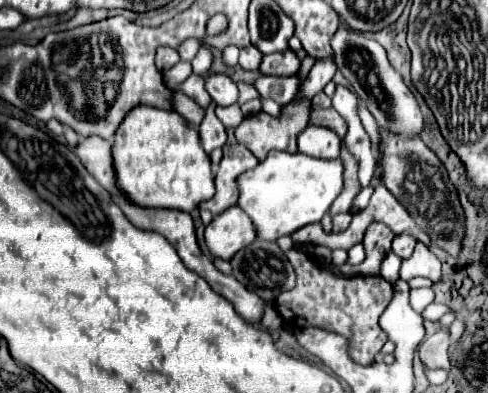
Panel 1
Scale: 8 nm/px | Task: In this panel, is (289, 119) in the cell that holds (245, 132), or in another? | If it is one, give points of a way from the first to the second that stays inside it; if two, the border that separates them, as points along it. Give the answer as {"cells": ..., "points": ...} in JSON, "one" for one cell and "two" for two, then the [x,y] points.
{"cells":"one","points":[[251,123],[276,131]]}

